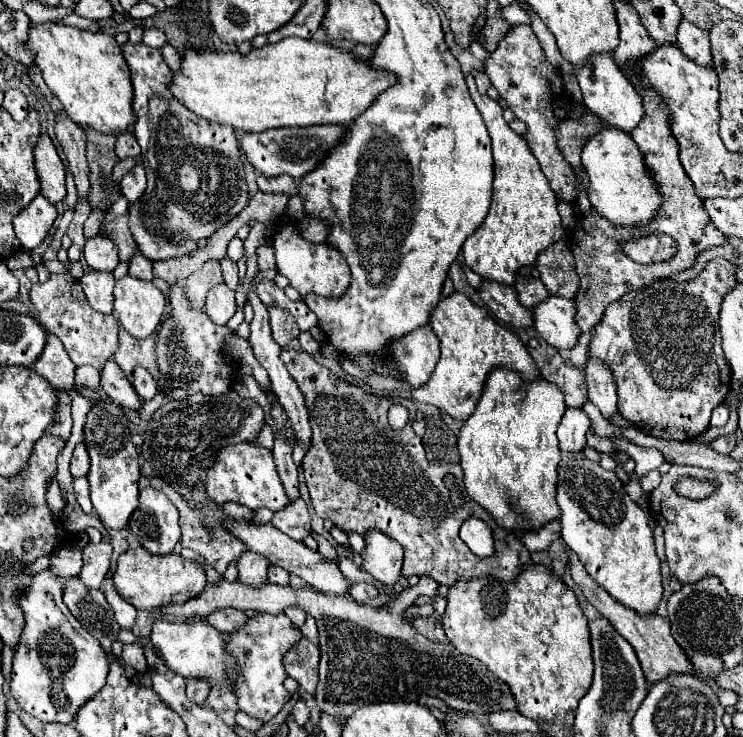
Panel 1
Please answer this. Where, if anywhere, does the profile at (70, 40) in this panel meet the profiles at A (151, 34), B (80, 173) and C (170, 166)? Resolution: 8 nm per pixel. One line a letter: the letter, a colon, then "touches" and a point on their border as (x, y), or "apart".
A: apart
B: touches (72, 120)
C: touches (132, 87)

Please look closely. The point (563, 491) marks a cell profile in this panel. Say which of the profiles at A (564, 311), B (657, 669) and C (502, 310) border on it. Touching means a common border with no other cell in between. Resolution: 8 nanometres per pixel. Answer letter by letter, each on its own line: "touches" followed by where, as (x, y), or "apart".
A: apart
B: touches (604, 588)
C: apart

